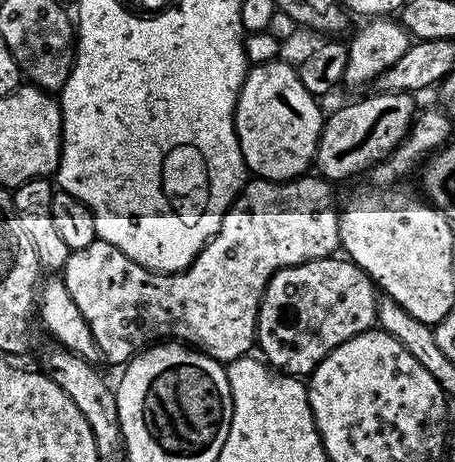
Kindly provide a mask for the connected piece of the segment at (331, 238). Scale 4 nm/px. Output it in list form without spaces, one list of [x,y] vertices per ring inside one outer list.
[[[303,175],[294,178],[293,181],[263,181],[254,179],[243,188],[242,192],[234,198],[234,204],[227,209],[222,217],[222,225],[218,229],[218,234],[203,247],[196,255],[196,259],[181,273],[155,273],[153,269],[145,269],[140,263],[128,259],[124,251],[112,247],[112,243],[96,240],[88,247],[75,249],[68,255],[68,263],[60,270],[62,282],[68,287],[76,307],[80,307],[80,315],[88,323],[92,331],[92,339],[96,339],[96,347],[100,347],[102,357],[110,360],[112,364],[122,367],[127,364],[135,355],[142,352],[143,349],[161,342],[163,339],[173,339],[187,347],[193,347],[200,353],[214,358],[216,361],[229,363],[235,361],[238,357],[247,356],[255,348],[256,338],[258,336],[258,308],[262,302],[262,296],[266,290],[266,285],[272,279],[272,275],[278,269],[299,265],[305,261],[315,261],[321,257],[332,257],[339,252],[342,244],[342,235],[340,233],[341,220],[339,206],[334,206],[335,186],[327,181],[321,175]]]

